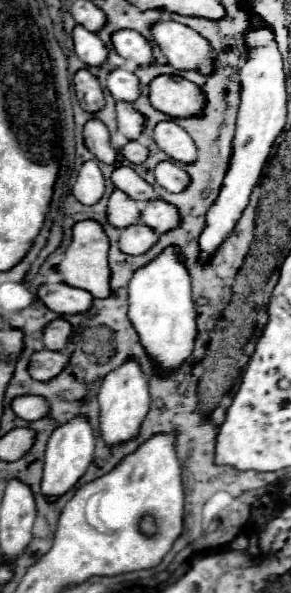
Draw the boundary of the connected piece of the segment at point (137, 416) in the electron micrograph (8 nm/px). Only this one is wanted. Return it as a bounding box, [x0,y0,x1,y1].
[98,357,150,445]

